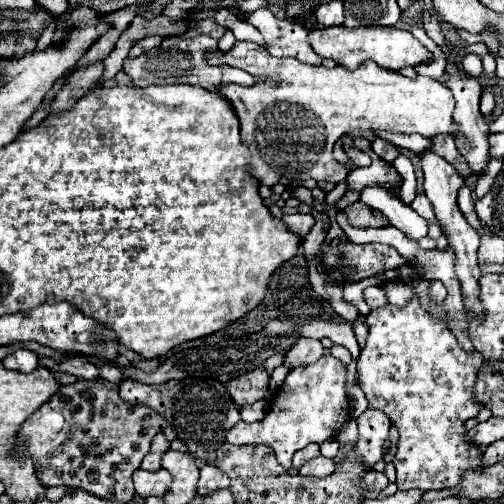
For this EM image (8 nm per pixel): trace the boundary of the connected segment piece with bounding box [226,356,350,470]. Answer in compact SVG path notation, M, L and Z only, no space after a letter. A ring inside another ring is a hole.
M322 356L316 364L298 366L288 372L282 388L270 400L264 420L248 424L238 420L226 434L230 444L266 444L276 452L278 462L288 470L292 466L294 452L302 450L310 442L322 444L338 434L342 424L350 418L348 394L346 394L346 366L334 356Z

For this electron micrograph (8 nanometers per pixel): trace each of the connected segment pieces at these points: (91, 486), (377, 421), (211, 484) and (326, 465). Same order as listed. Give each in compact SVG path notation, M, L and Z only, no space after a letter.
M78 380L60 390L34 412L20 430L28 442L28 456L34 460L36 476L44 486L82 488L100 498L130 502L134 498L132 472L140 468L152 438L166 428L160 412L128 404L118 394L118 384L108 380Z
M368 408L364 414L358 416L356 422L358 422L356 456L362 460L366 468L372 468L384 456L382 446L388 438L390 420L380 410Z
M204 464L200 470L200 480L196 486L198 496L206 496L208 492L214 492L218 488L228 488L230 480L228 476L224 476L224 472L220 472L216 466L212 464Z
M320 456L320 458L314 458L310 462L306 462L302 468L300 468L300 474L302 476L316 476L316 478L324 478L324 476L330 476L334 474L336 466L332 460Z

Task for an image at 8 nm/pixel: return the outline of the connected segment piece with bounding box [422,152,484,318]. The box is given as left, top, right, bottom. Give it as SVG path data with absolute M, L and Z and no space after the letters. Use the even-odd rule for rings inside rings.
M424 152L422 170L424 170L424 192L426 192L428 200L432 202L436 218L442 224L442 230L446 232L448 246L454 252L454 270L456 270L456 278L460 282L464 306L468 308L468 312L472 312L474 316L482 318L484 316L484 308L480 304L480 278L482 278L482 272L480 272L478 260L476 260L476 250L478 250L480 238L474 232L474 228L466 222L466 218L462 216L462 212L460 212L460 208L456 204L456 192L460 190L464 180L460 180L460 176L456 176L456 170L444 158L440 158L440 156L432 154L432 152Z

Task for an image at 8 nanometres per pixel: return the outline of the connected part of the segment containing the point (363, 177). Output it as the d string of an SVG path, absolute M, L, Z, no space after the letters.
M376 154L370 156L372 164L368 168L352 170L348 174L348 188L362 192L364 184L380 184L382 188L400 188L402 186L402 176L396 172L394 166L386 164L382 158Z

